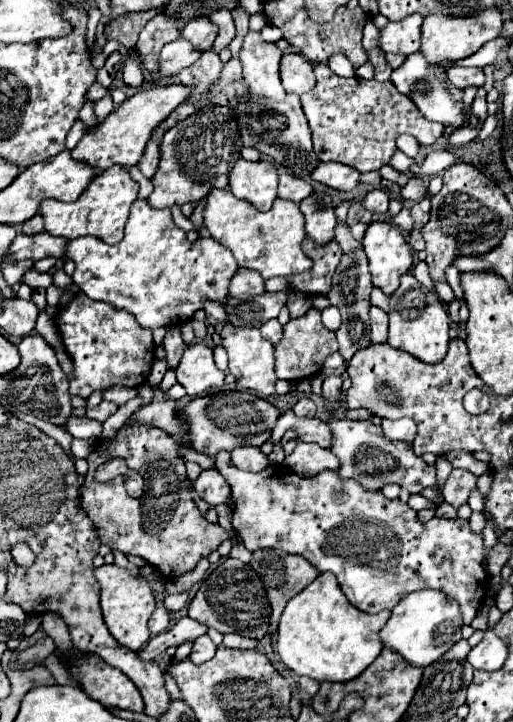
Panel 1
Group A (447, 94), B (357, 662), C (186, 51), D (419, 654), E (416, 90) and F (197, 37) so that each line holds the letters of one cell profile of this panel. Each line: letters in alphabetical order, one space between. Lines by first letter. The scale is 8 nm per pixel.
A E
B
C
D
F

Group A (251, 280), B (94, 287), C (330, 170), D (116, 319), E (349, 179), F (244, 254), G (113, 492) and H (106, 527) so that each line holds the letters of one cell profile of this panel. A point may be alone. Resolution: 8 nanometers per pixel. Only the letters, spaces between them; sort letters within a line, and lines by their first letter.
A
B
C E
D
F
G H

